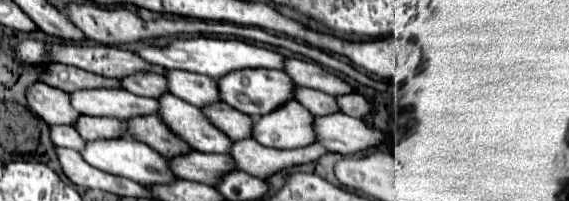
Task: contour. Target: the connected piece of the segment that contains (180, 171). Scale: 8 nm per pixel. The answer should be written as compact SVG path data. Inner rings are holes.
M183 152L181 156L169 158L171 172L177 178L197 180L205 184L215 184L217 176L229 172L229 160L225 160L225 154L205 154L205 152Z

